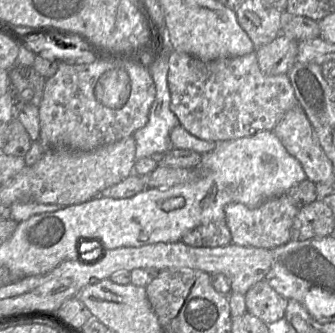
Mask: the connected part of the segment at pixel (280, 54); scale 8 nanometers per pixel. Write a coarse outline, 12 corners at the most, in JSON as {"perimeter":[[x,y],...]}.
{"perimeter":[[280,33],[255,50],[261,72],[286,74],[298,41]]}

